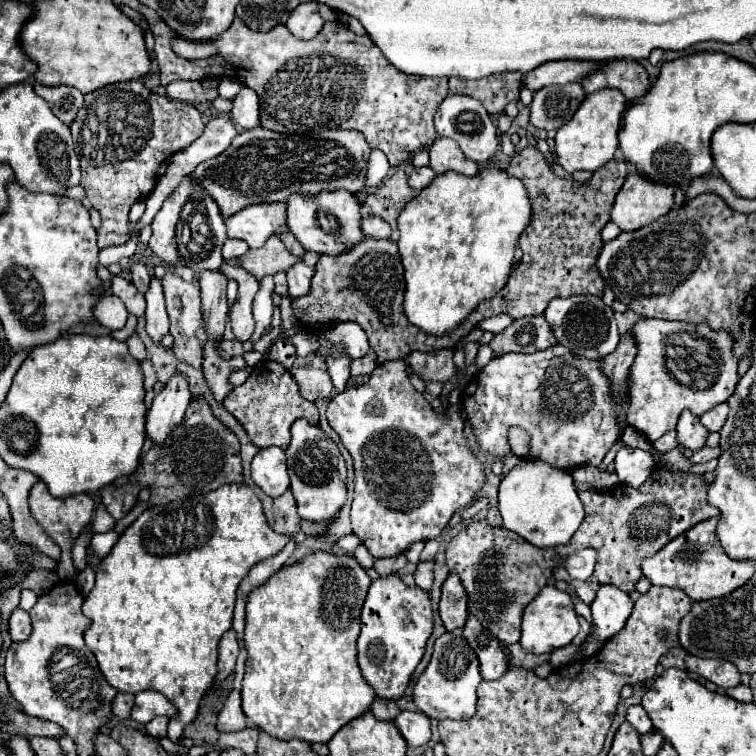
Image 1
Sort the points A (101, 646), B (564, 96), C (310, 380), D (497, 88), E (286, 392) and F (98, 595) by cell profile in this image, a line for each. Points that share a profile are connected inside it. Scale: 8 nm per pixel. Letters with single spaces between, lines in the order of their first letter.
A F
B
C
D
E

